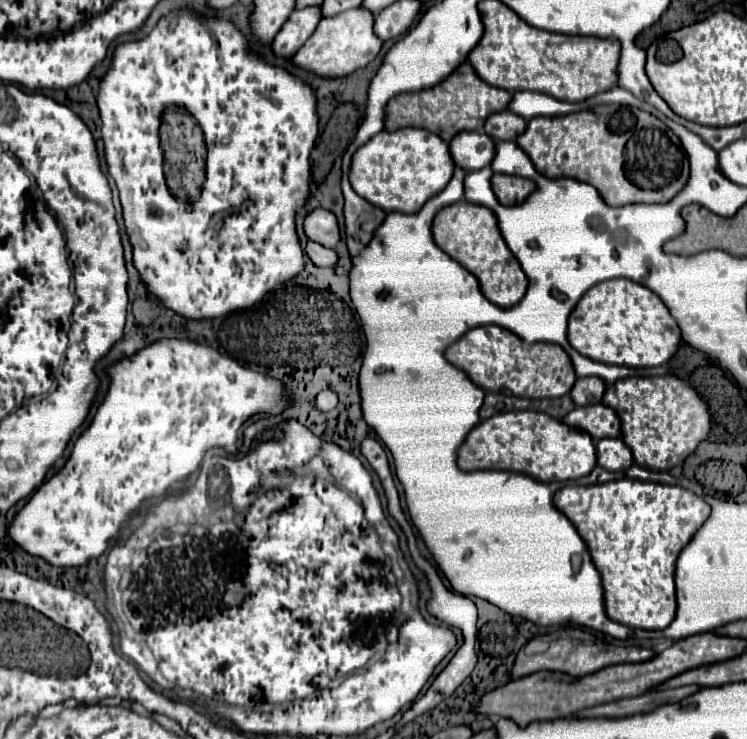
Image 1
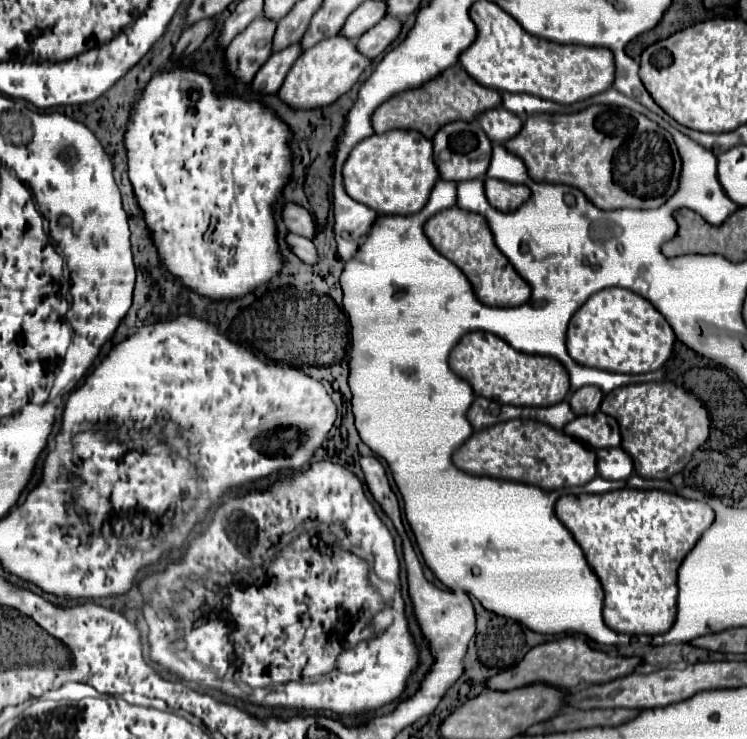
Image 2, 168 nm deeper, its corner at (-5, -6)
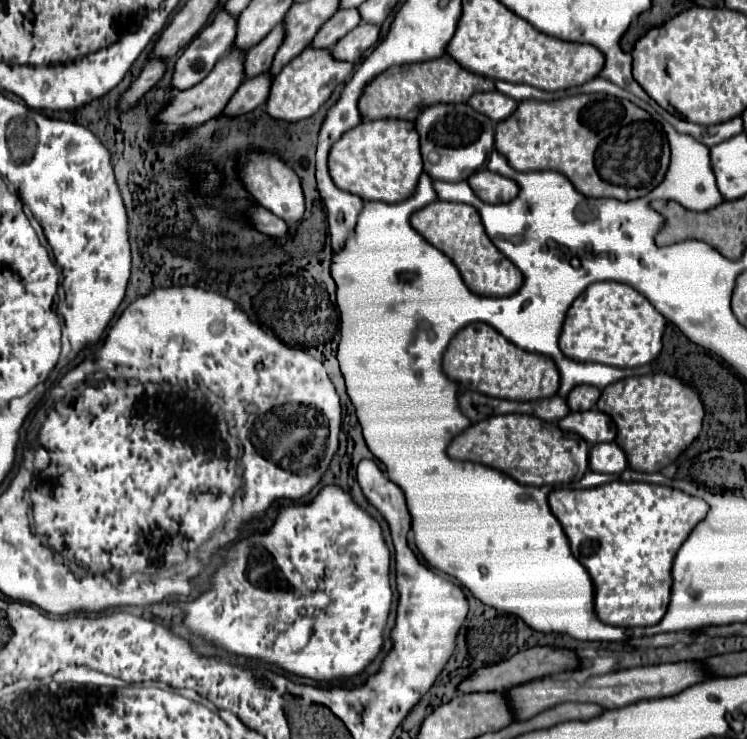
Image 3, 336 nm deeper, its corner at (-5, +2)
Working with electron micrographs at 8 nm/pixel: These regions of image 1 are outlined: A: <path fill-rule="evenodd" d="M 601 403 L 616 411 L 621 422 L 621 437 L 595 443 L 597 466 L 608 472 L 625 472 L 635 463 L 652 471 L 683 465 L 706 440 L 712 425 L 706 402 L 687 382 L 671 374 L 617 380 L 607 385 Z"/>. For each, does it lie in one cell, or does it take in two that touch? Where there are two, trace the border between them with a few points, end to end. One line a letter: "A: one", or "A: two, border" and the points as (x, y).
A: two, border (621, 437), (623, 443), (631, 451), (634, 463)

